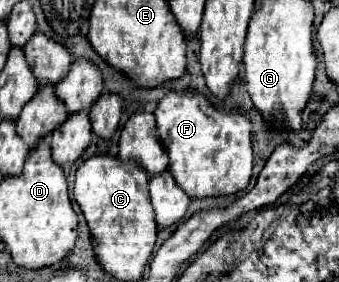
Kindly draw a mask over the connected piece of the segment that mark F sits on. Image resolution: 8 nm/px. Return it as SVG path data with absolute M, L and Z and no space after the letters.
M195 87L169 91L155 111L159 137L169 153L169 171L191 197L229 195L245 189L253 169L251 119L243 109L217 109Z

